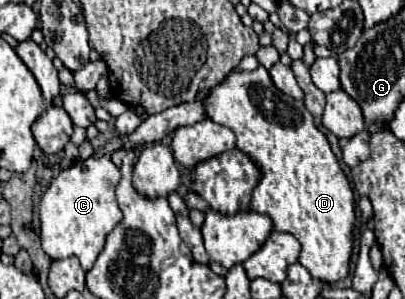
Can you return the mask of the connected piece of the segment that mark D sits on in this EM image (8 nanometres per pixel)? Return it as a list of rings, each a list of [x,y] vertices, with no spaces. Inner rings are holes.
[[[260,65],[254,71],[230,71],[220,83],[210,87],[202,95],[206,117],[214,123],[226,125],[236,135],[236,147],[248,155],[260,169],[260,181],[252,191],[250,209],[256,213],[268,213],[274,229],[294,235],[302,245],[300,263],[312,273],[314,279],[334,283],[348,275],[348,263],[352,253],[352,229],[354,229],[354,193],[346,175],[342,173],[338,159],[334,157],[326,135],[314,125],[312,115],[302,101],[284,95],[272,83],[268,71]]]

